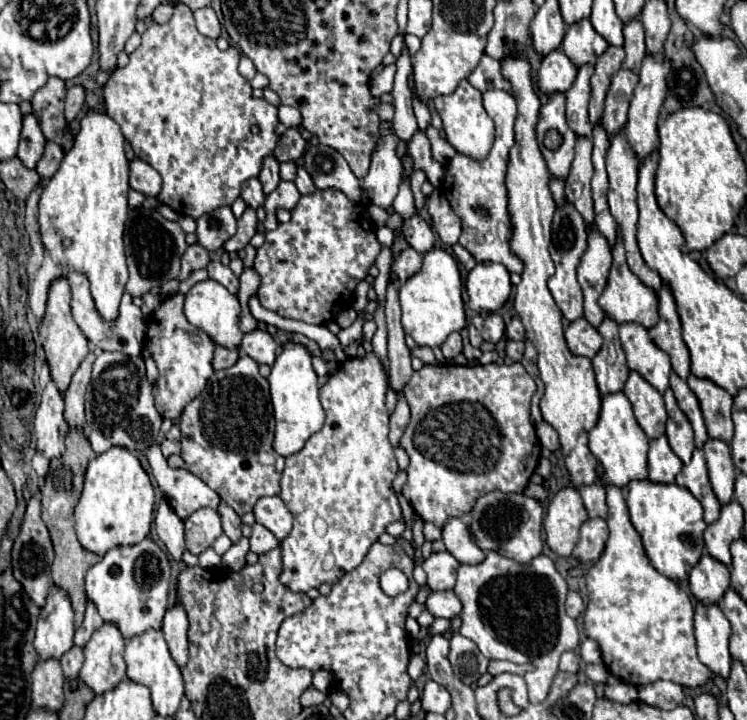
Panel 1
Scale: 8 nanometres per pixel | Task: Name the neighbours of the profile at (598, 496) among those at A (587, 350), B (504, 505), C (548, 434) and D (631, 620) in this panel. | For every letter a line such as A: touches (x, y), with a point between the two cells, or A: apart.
A: apart
B: apart
C: apart
D: touches (605, 502)

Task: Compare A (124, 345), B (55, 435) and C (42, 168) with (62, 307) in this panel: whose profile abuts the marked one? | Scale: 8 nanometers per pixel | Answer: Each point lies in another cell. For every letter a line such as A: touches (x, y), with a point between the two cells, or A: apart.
A: touches (71, 308)
B: touches (57, 387)
C: apart

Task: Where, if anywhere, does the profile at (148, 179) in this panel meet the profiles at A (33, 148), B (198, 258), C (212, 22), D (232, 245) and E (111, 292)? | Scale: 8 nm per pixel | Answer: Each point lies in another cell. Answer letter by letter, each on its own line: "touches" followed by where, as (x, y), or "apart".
A: apart
B: apart
C: apart
D: apart
E: touches (128, 175)

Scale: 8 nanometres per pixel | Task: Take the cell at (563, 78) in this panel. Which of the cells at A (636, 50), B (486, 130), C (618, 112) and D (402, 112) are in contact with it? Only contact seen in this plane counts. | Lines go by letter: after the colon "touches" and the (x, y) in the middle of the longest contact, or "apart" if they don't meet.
A: apart
B: apart
C: apart
D: apart

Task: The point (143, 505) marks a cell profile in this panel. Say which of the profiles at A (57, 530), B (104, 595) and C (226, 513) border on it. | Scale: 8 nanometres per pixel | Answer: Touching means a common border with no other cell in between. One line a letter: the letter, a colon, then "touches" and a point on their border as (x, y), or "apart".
A: touches (74, 509)
B: touches (124, 545)
C: apart

